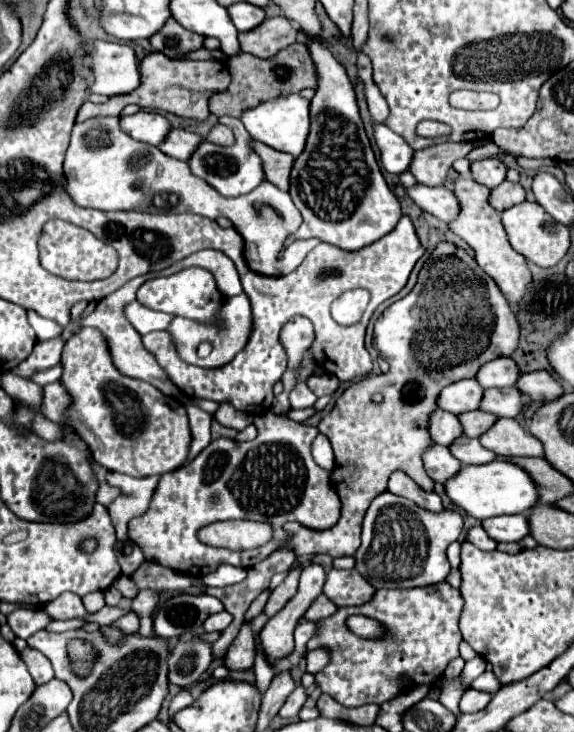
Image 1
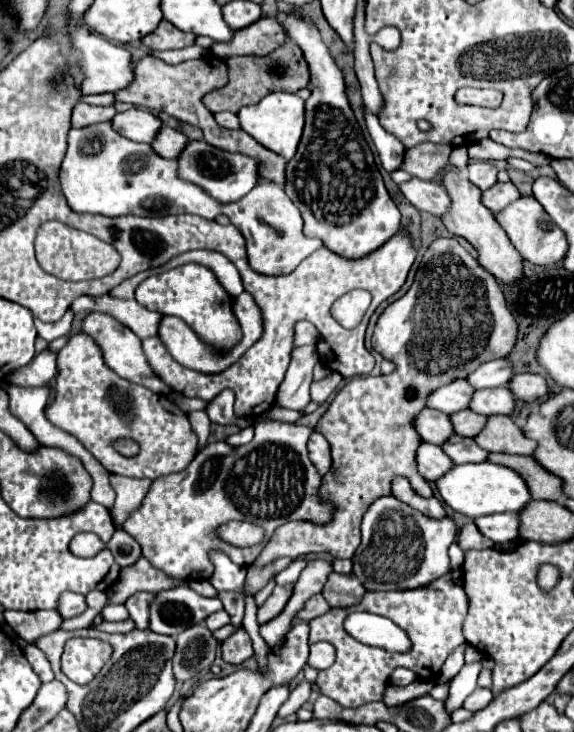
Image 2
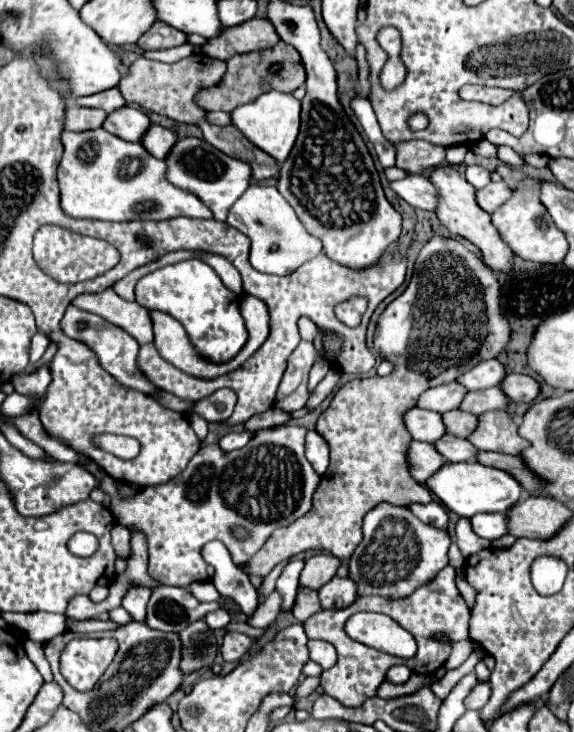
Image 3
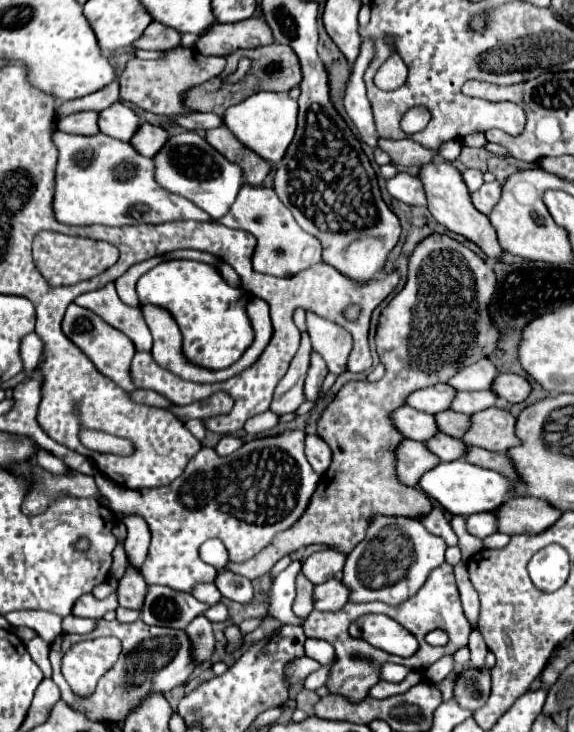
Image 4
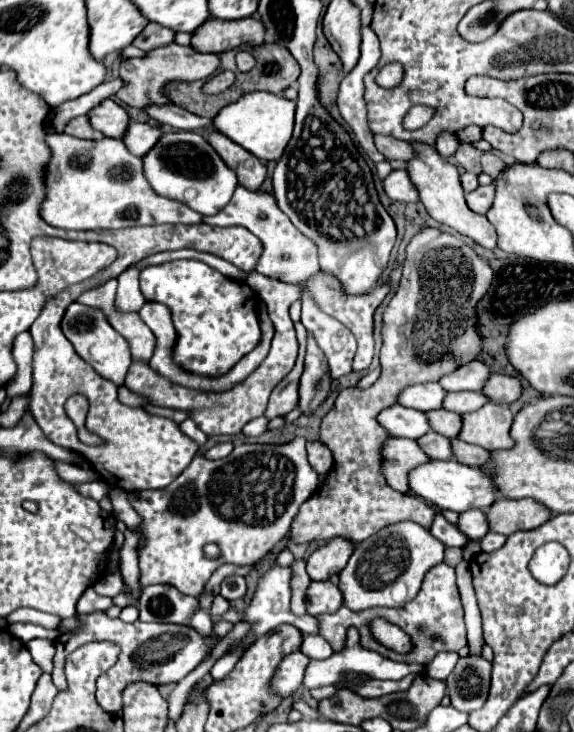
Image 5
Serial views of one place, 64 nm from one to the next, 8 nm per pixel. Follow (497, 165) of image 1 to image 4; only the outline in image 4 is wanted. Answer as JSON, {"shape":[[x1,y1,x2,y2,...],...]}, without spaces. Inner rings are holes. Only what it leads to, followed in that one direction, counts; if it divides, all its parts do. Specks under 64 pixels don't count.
{"shape":[[466,170,462,174,462,178,464,178,470,192,474,192,474,190,478,190,482,186,482,172,478,172,478,170]]}

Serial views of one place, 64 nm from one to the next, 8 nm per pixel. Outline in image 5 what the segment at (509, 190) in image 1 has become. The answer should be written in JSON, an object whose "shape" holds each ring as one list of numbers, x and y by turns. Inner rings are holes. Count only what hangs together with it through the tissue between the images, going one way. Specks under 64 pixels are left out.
{"shape":[[494,184,478,186,474,192,466,194,466,202,476,214,486,214,494,202]]}

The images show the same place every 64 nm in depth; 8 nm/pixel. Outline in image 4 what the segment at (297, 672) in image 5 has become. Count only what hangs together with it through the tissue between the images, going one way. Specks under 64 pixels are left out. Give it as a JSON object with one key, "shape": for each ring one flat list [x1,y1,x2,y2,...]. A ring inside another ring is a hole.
{"shape":[[302,656,302,658,294,658,292,662,288,662,288,666,286,666,286,682,290,684,290,686,294,686,296,682,302,682,310,672,314,672,314,670,318,670,318,662,316,660,312,660,312,658,308,658,308,656]]}

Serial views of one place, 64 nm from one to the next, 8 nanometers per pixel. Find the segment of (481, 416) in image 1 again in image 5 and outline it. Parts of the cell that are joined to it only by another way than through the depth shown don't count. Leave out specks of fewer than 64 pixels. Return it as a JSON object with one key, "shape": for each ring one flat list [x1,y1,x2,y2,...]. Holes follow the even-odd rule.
{"shape":[[432,410,428,414,428,424,432,426,434,432,444,434,446,438,456,438,460,428,462,428,462,418,460,414,448,412,448,410]]}

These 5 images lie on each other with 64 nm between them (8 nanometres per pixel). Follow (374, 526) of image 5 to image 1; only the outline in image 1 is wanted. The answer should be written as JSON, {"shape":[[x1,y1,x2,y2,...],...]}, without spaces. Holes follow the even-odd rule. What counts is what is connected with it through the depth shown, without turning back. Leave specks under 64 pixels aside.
{"shape":[[440,242,430,252,430,256,424,262,424,268,418,274,418,282,412,288,408,296,394,302,384,310,384,314,374,324,374,348,378,354,388,360,390,370,386,374,380,374,378,378,362,378,354,384,350,384,340,398,336,400,334,408,320,420,318,430,330,440,334,456,336,456,336,468,332,470,330,482,342,502,340,520,336,526,328,530,312,530,306,526,300,526,298,522,284,524,284,530,288,532,288,540,280,544,280,548,292,548,298,556,312,556,312,554,328,554,332,558,340,556,354,556,354,552,360,546,360,528,362,518,376,494,382,494,388,486,388,478,396,470,404,470,422,490,434,490,434,482,428,478,424,466,422,466,422,452,432,444,426,422,430,412,436,410,436,396,440,390,452,382,458,382,462,378,476,376,478,368,494,358,510,356,518,346,518,320,514,312,510,310,508,300,496,286,496,282,476,264,476,260,462,248,458,248,452,242],[374,394,382,394,382,402,374,402],[418,424,424,424,426,436,414,436,414,428]]}

